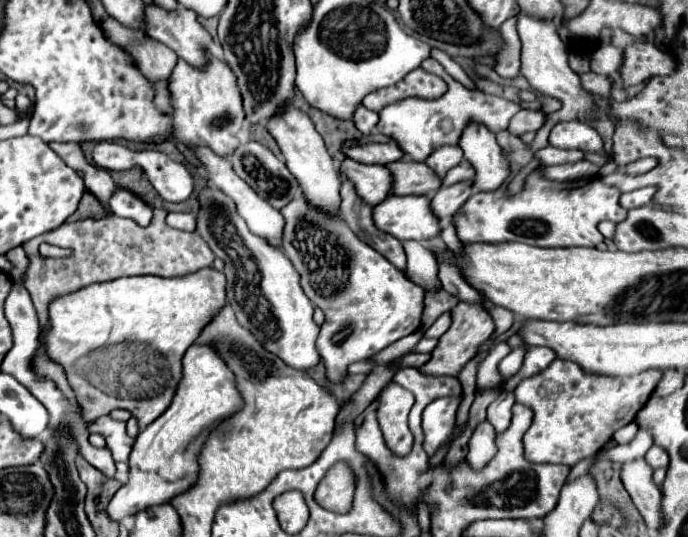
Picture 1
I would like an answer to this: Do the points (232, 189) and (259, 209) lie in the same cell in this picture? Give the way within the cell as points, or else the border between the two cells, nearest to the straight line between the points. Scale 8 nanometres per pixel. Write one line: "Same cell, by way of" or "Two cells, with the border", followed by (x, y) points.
Same cell, by way of (245, 198)

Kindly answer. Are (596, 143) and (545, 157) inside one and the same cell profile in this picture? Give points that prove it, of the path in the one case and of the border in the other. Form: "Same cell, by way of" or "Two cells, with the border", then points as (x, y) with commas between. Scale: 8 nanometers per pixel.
Two cells, with the border (550, 145), (555, 146), (556, 148), (583, 150), (583, 153), (585, 153)

